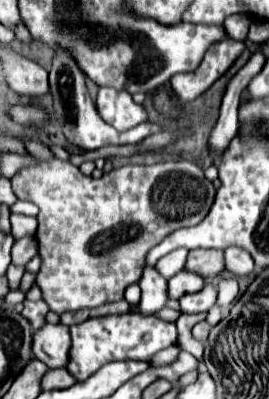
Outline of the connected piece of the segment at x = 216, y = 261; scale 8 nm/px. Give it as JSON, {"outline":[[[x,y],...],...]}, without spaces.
{"outline":[[[191,250],[187,258],[187,270],[207,278],[219,276],[225,270],[223,250]]]}

